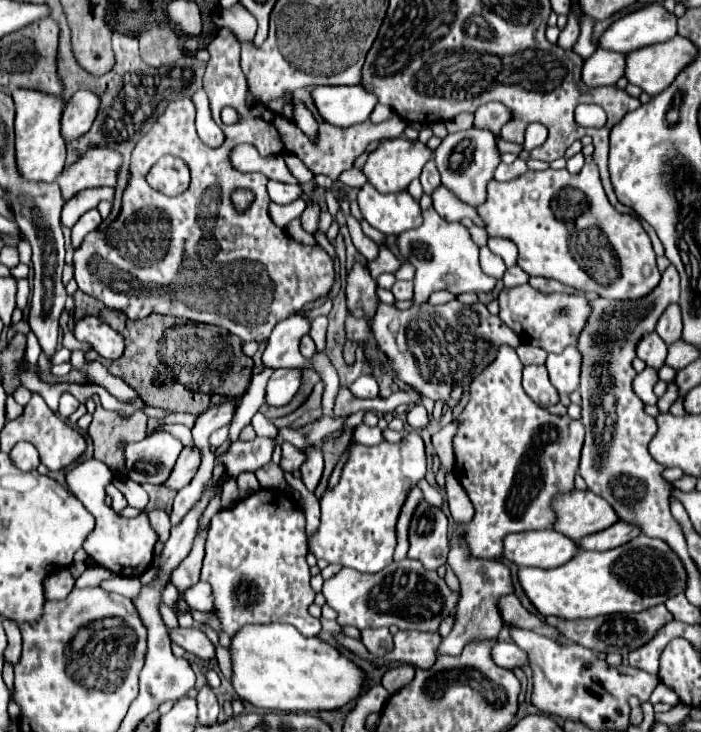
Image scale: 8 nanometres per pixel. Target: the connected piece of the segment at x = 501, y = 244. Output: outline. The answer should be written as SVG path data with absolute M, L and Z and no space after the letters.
M489 238L487 246L491 248L493 254L501 256L507 266L515 266L517 264L518 249L515 248L515 244L511 240L507 240L507 238Z

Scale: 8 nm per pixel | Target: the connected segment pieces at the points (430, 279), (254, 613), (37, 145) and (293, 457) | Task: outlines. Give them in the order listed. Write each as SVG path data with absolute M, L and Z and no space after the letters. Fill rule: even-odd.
M429 208L423 212L423 224L397 236L399 256L409 260L415 268L415 304L427 302L427 296L438 290L461 292L491 292L497 284L495 278L487 276L479 266L479 246L471 240L469 230L459 222L445 222L439 214ZM429 290L429 292L427 292Z
M259 490L247 498L241 498L233 508L219 510L209 526L209 536L205 542L205 560L201 570L201 580L209 582L213 588L215 608L213 614L221 622L221 630L235 636L245 624L271 624L283 622L293 624L303 636L317 636L321 632L321 620L313 618L307 608L313 604L315 592L309 584L307 566L307 534L305 534L305 514L297 510L293 498L281 490Z
M15 88L11 96L15 105L15 152L19 172L27 180L53 182L61 174L67 156L67 140L61 136L61 112L65 100L61 96L27 88Z
M283 444L283 456L281 456L279 466L281 466L285 472L295 472L303 460L305 460L303 454L301 454L293 444Z

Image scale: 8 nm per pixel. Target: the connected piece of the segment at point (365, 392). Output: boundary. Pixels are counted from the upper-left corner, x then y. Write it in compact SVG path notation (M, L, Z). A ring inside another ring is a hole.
M361 376L349 388L357 398L375 398L379 394L379 386L373 380L373 376Z

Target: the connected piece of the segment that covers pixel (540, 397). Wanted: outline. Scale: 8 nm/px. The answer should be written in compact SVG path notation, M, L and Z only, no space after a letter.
M525 366L523 368L523 388L527 396L537 402L541 408L559 402L559 392L555 392L553 384L547 378L545 366Z

